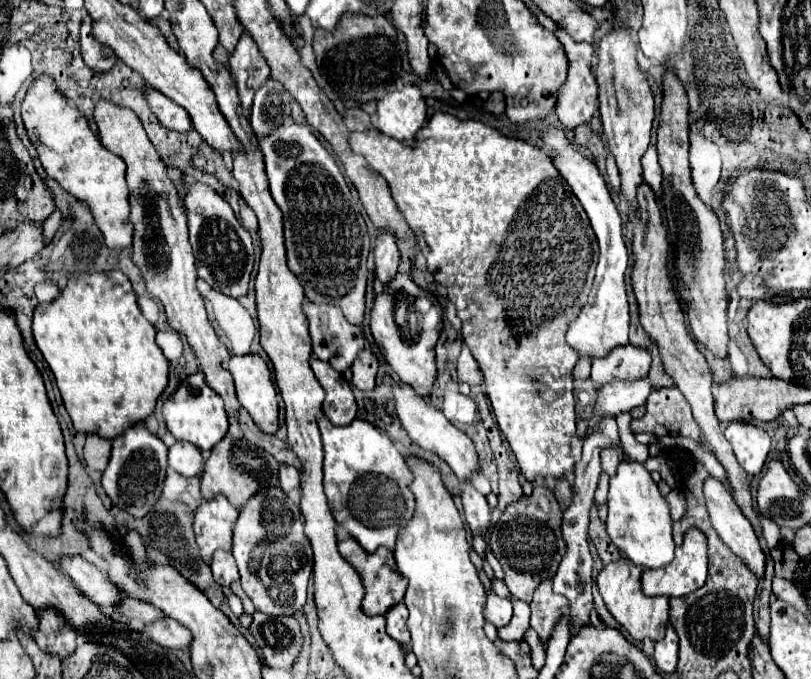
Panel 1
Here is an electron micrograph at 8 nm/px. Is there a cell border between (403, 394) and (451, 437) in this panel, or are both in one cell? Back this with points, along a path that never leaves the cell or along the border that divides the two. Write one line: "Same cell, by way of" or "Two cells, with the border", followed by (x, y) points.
Same cell, by way of (428, 413)

